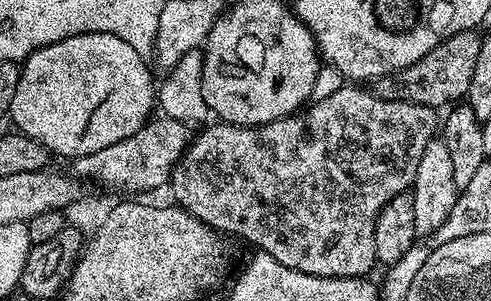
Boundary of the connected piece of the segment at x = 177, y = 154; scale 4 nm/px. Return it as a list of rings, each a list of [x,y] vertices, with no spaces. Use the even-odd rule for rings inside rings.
[[[164,115],[148,120],[147,124],[131,137],[108,148],[86,154],[72,162],[72,172],[78,177],[93,179],[111,189],[125,193],[151,191],[170,182],[176,161],[183,156],[191,140],[190,126]],[[81,176],[81,177],[80,177]]]

